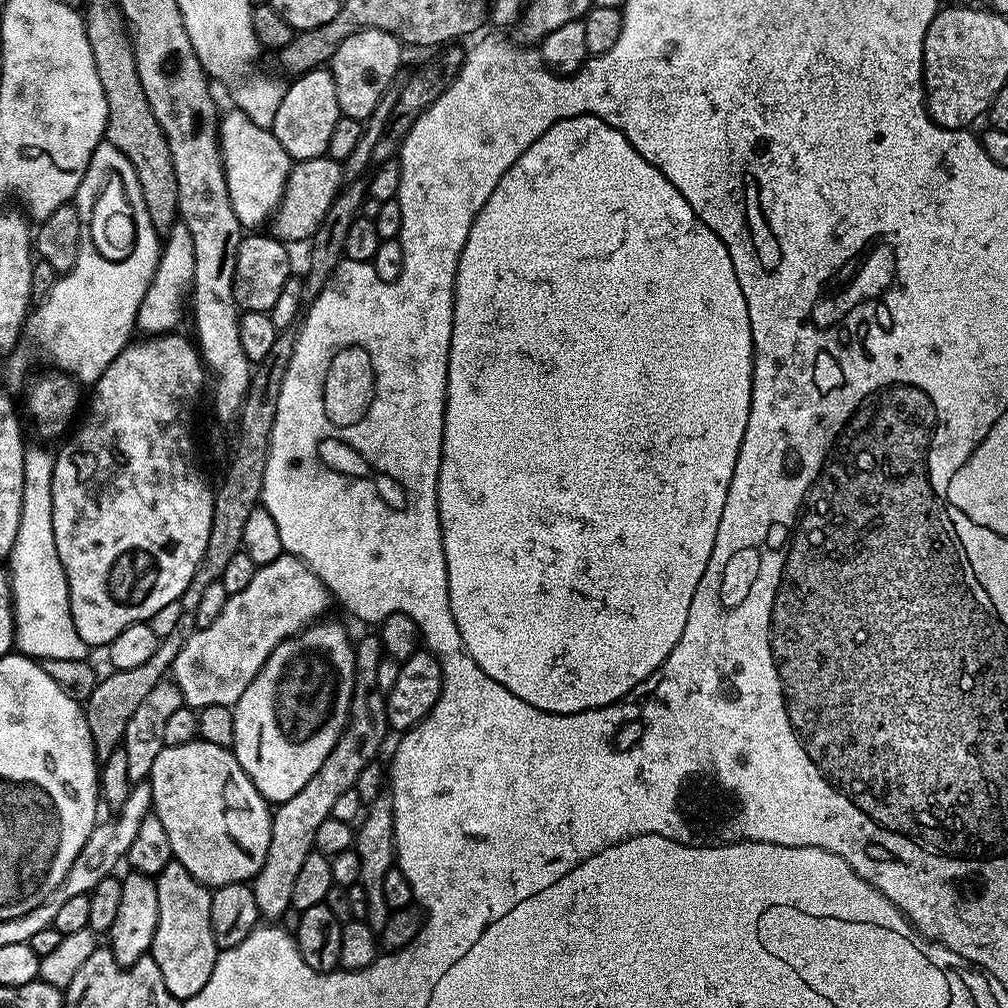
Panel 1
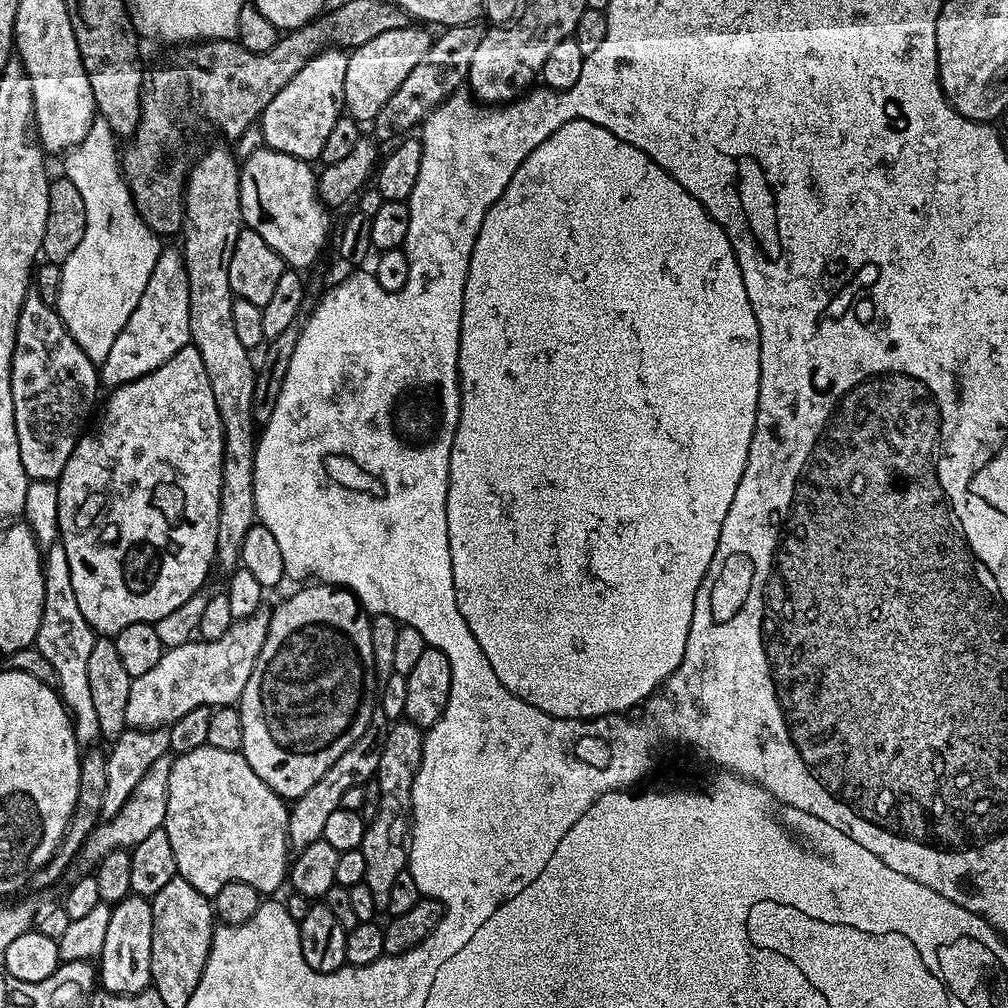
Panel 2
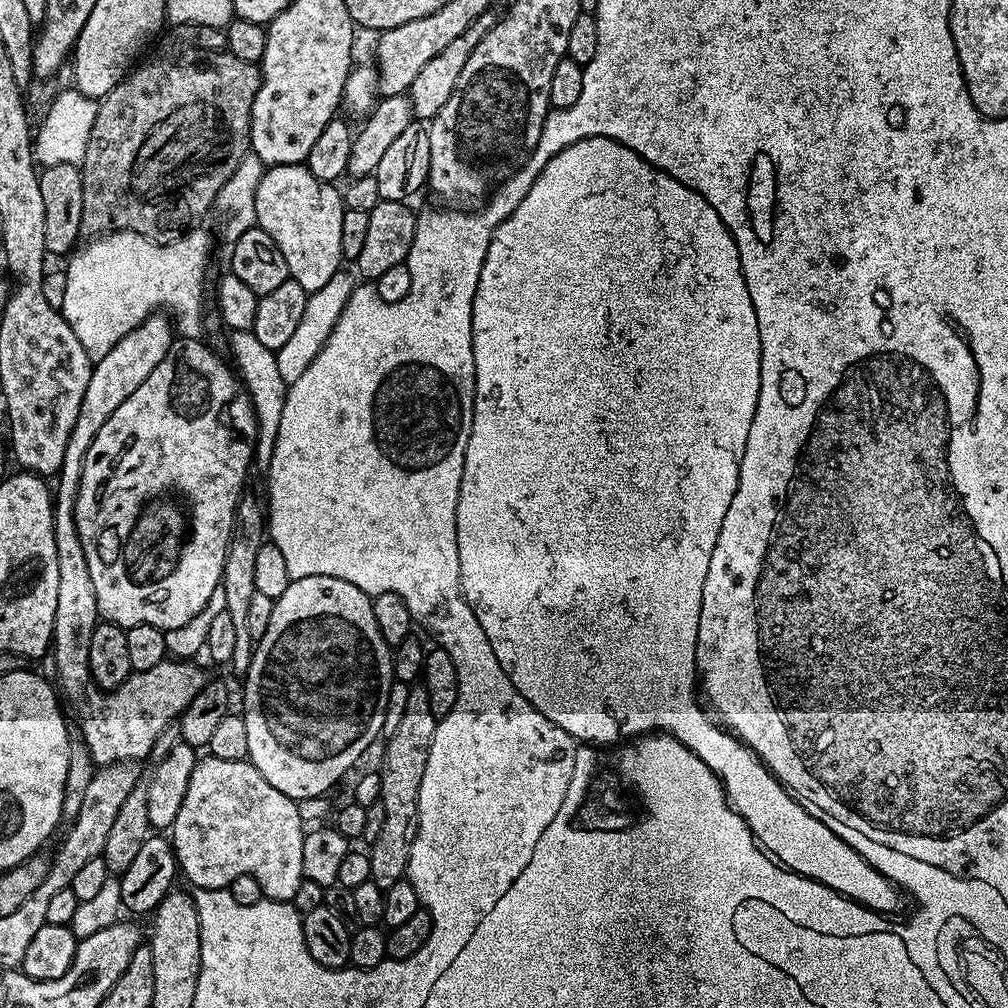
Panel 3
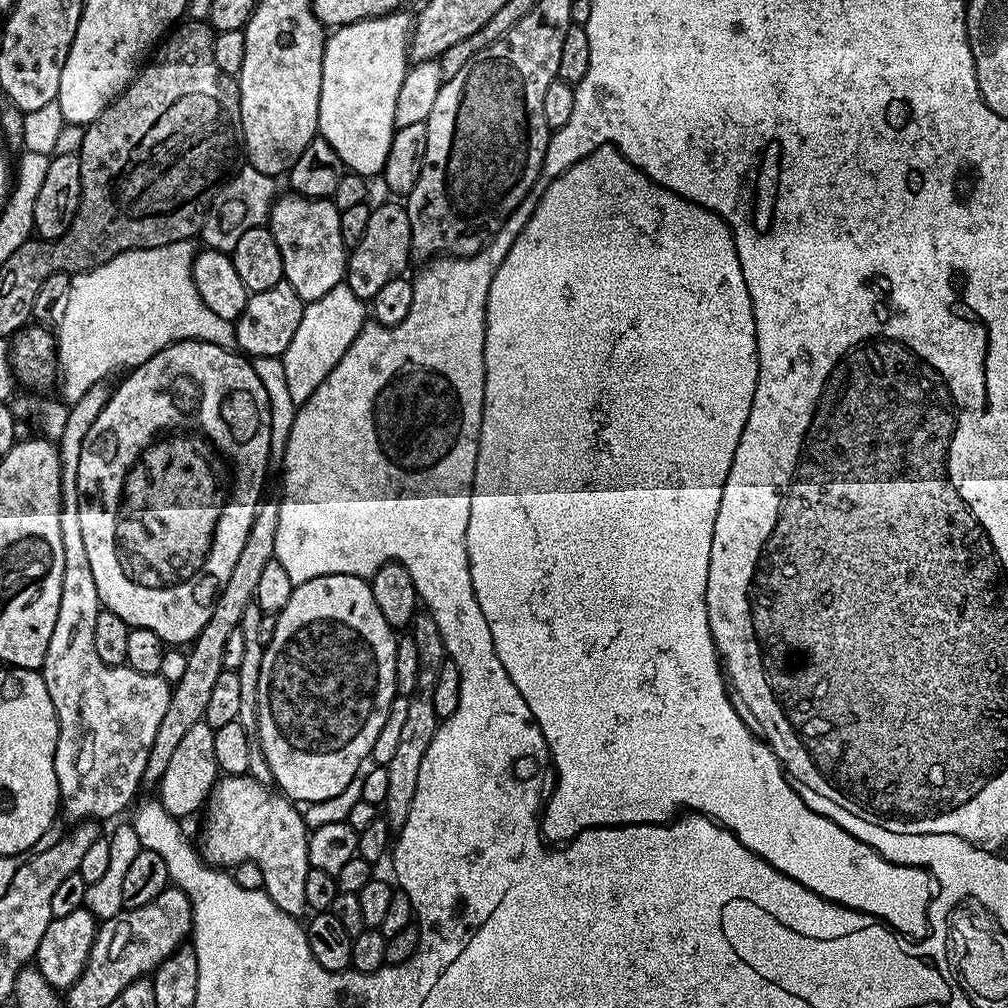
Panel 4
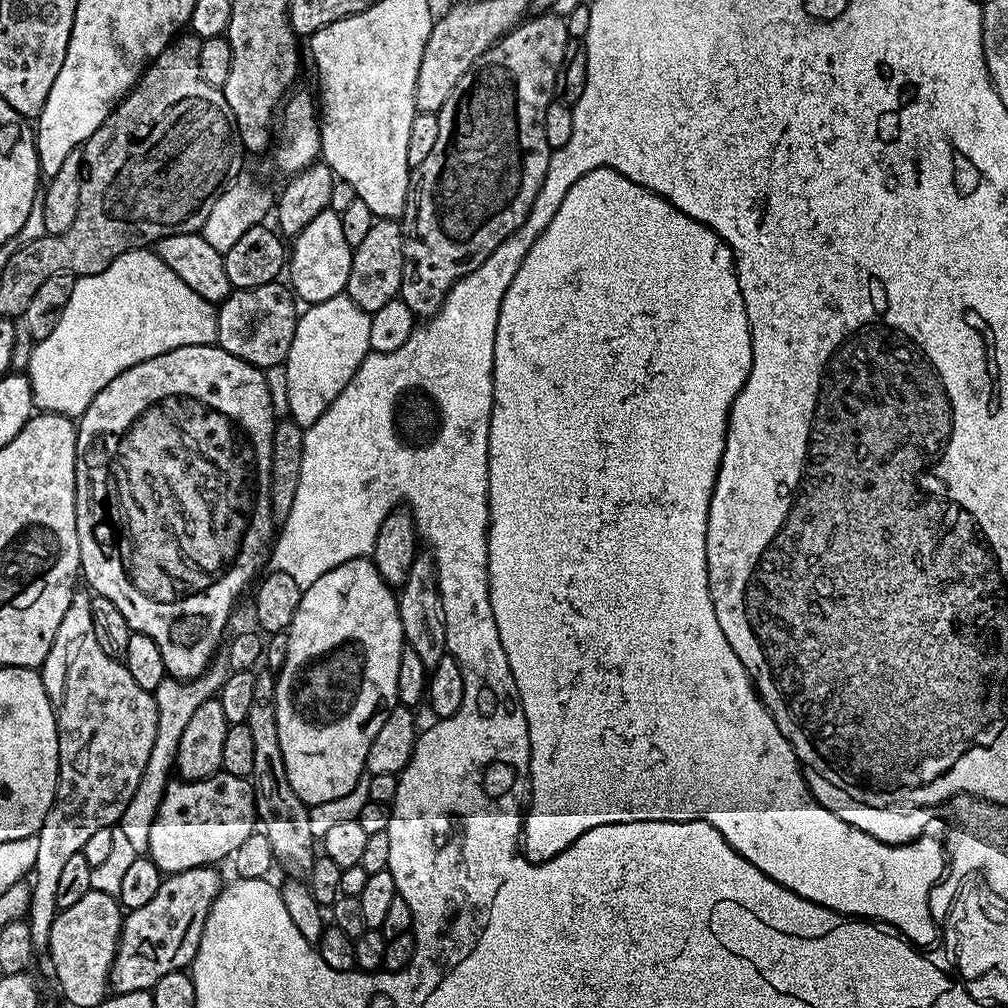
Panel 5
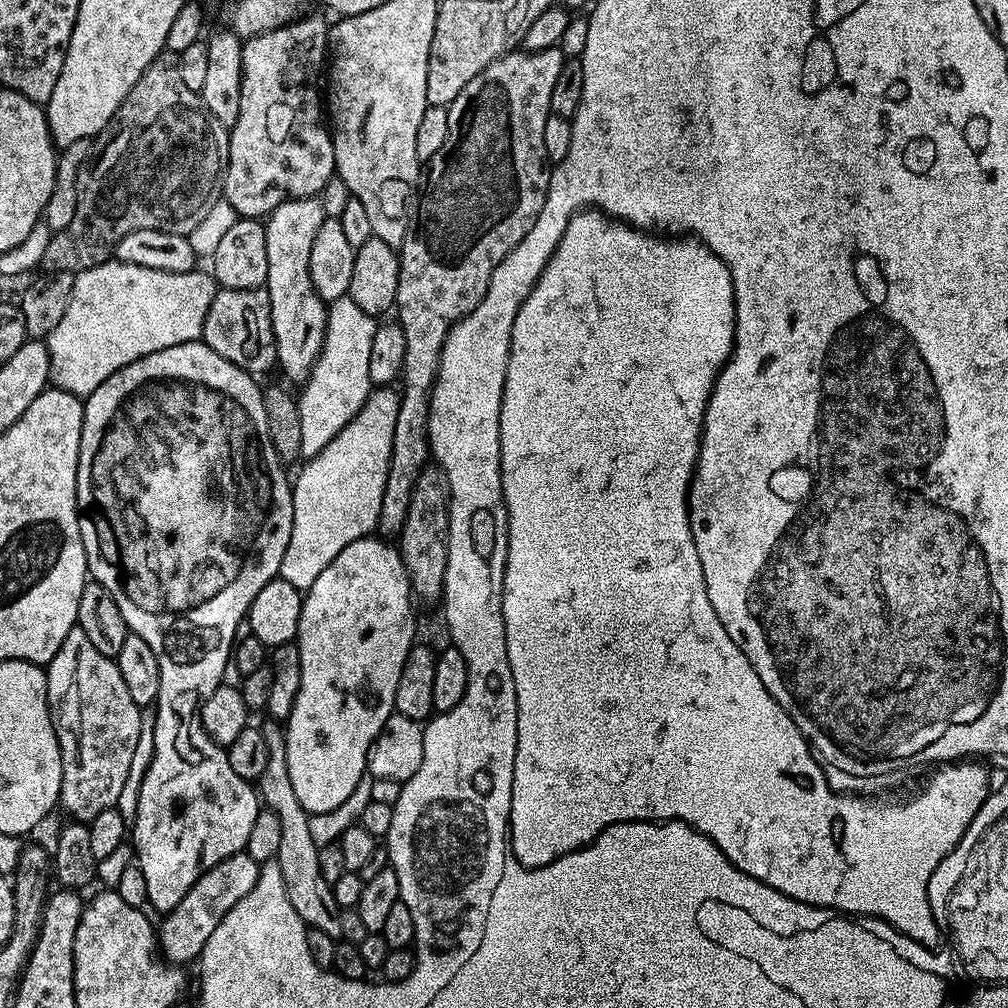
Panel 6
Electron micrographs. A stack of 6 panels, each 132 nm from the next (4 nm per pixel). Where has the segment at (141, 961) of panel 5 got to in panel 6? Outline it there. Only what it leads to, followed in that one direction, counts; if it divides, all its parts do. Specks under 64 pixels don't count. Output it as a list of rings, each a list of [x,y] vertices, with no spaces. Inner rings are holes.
[[[242,851],[235,852],[200,875],[198,882],[186,890],[186,898],[182,898],[182,902],[178,902],[178,906],[174,906],[174,910],[170,910],[161,919],[164,921],[158,924],[158,948],[163,959],[177,966],[187,965],[187,960],[195,961],[203,952],[206,942],[210,942],[214,926],[218,926],[218,922],[222,922],[222,918],[226,918],[226,914],[230,914],[230,910],[238,906],[250,890],[254,890],[261,867],[247,852]]]

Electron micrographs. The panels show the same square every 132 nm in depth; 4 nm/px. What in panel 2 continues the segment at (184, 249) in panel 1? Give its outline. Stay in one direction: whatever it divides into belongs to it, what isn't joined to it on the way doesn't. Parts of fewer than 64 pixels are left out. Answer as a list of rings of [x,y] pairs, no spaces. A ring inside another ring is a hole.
[[[165,247],[161,251],[158,262],[154,262],[154,270],[150,274],[150,282],[146,282],[146,290],[142,290],[142,298],[138,298],[138,306],[134,306],[134,314],[122,326],[118,338],[114,338],[114,346],[110,346],[110,354],[100,365],[99,383],[105,389],[121,388],[124,384],[134,382],[162,366],[178,350],[189,347],[190,334],[190,282],[186,274],[184,257],[179,251]]]

